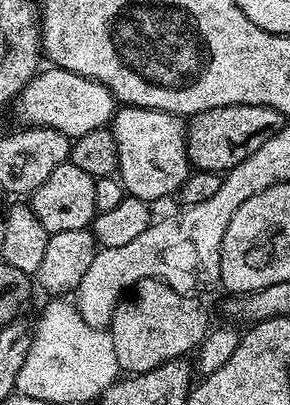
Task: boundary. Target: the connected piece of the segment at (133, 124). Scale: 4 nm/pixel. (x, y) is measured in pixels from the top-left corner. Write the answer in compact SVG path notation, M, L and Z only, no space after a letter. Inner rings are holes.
M127 105L115 112L112 132L118 152L118 171L122 185L129 196L147 203L155 203L161 197L170 197L181 190L192 172L186 150L187 122L177 113L165 113L159 109L141 109Z

